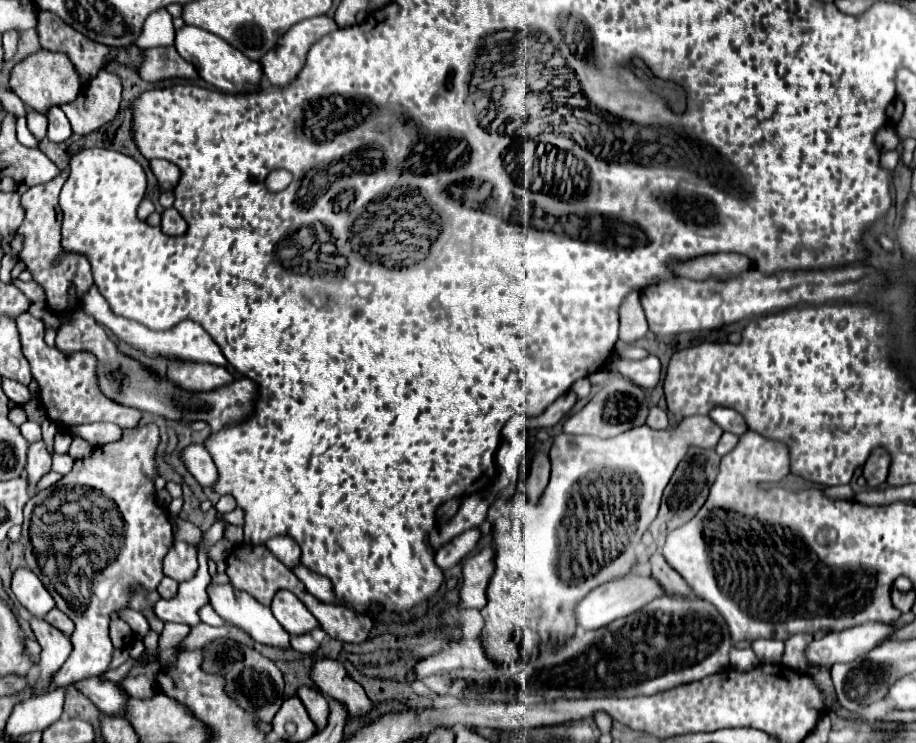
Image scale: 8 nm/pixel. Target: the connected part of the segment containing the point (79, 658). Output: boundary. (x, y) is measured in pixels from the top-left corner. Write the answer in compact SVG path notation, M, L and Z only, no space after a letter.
M148 424L134 430L124 430L124 438L114 444L104 444L94 450L86 460L76 460L70 474L66 474L56 486L40 490L24 506L22 546L30 570L42 580L52 594L56 608L70 616L76 630L72 632L72 652L64 666L52 678L56 686L68 686L82 678L102 676L110 668L112 642L108 636L108 620L116 608L126 606L128 590L132 584L140 584L146 590L156 590L162 574L162 558L172 546L172 524L168 512L162 510L152 494L152 480L158 476L154 468L154 452L158 446L158 426Z

